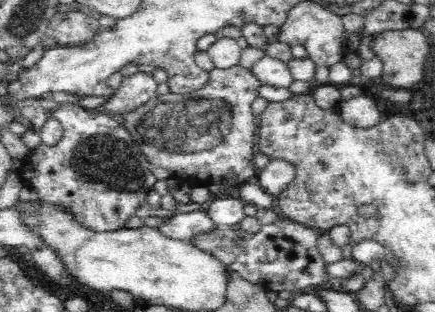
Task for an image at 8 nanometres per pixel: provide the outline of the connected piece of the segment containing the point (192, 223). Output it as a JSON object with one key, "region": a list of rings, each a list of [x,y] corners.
{"region":[[[204,208],[198,211],[176,212],[158,230],[171,239],[189,241],[193,236],[217,229]]]}

